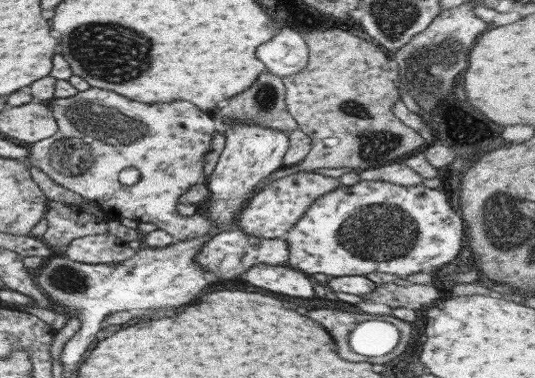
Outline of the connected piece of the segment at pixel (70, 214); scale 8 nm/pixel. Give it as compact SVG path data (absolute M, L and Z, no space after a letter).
M47 200L44 220L47 223L45 234L39 238L51 250L67 247L71 241L92 235L107 234L107 216L90 216L74 204Z

